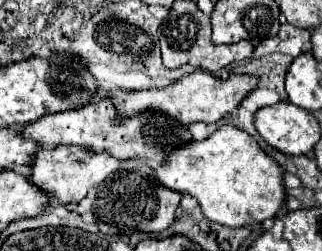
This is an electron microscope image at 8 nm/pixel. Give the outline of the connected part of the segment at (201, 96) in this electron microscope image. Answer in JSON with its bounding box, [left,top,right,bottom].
[110,71,258,125]

